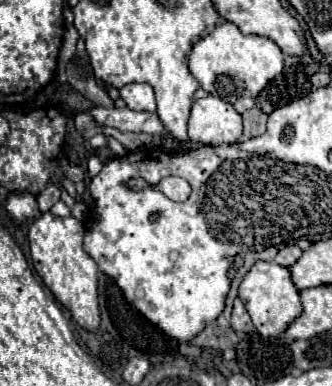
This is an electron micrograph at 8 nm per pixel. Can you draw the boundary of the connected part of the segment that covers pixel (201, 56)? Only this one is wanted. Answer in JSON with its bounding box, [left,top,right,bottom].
[189,22,283,102]

